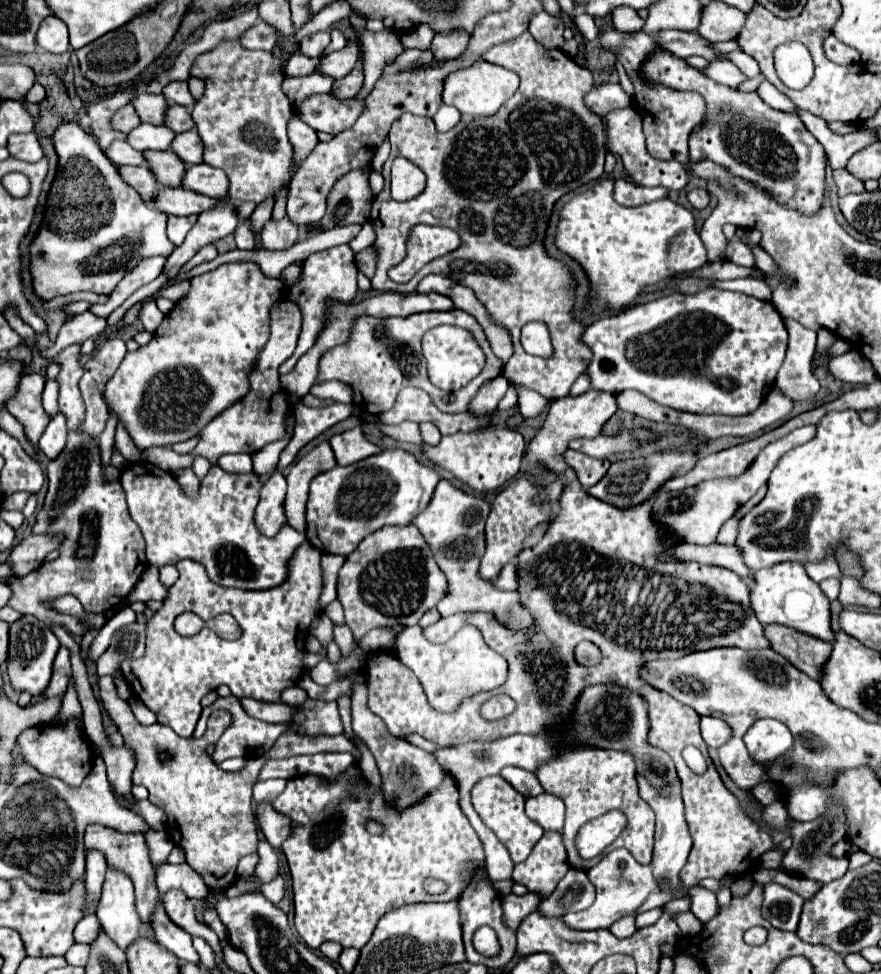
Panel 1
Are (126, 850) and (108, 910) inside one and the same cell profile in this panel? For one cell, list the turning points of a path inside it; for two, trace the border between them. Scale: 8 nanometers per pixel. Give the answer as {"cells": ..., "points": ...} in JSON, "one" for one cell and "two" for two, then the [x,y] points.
{"cells":"two","points":[[108,867],[122,872],[131,879],[134,886],[134,895],[136,896],[136,909],[143,925],[142,933]]}

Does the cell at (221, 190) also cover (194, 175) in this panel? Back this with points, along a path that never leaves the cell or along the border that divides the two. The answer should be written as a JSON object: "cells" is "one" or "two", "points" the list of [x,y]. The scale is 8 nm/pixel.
{"cells":"one","points":[[197,185]]}

